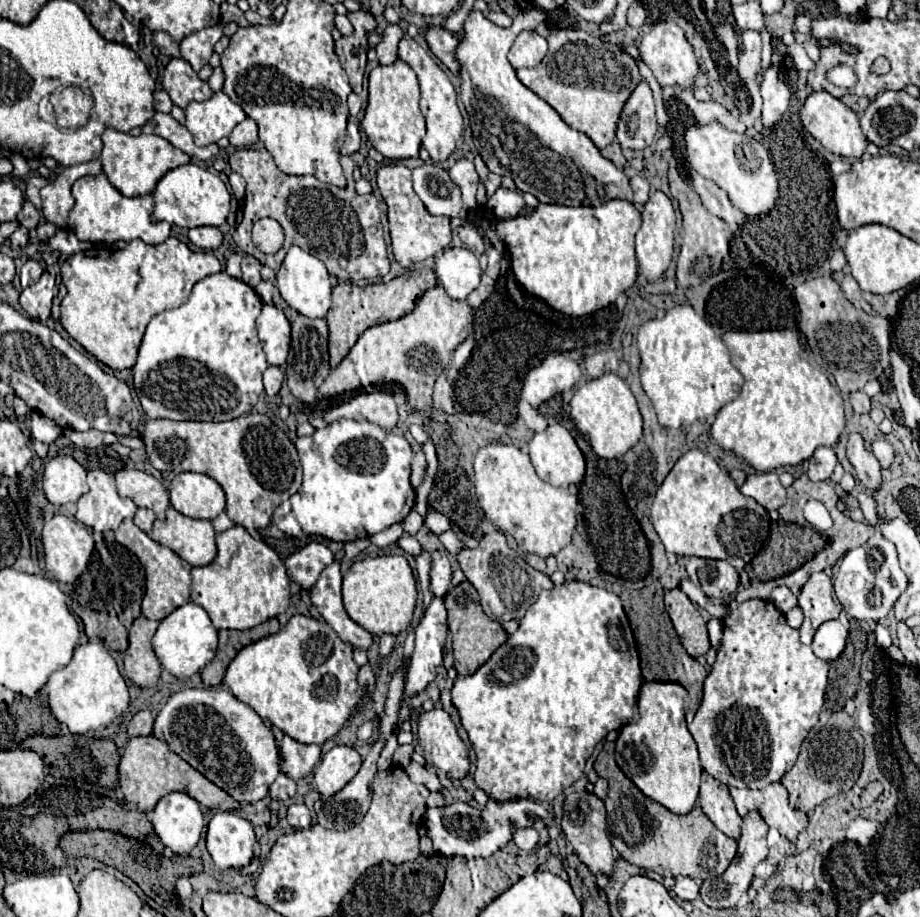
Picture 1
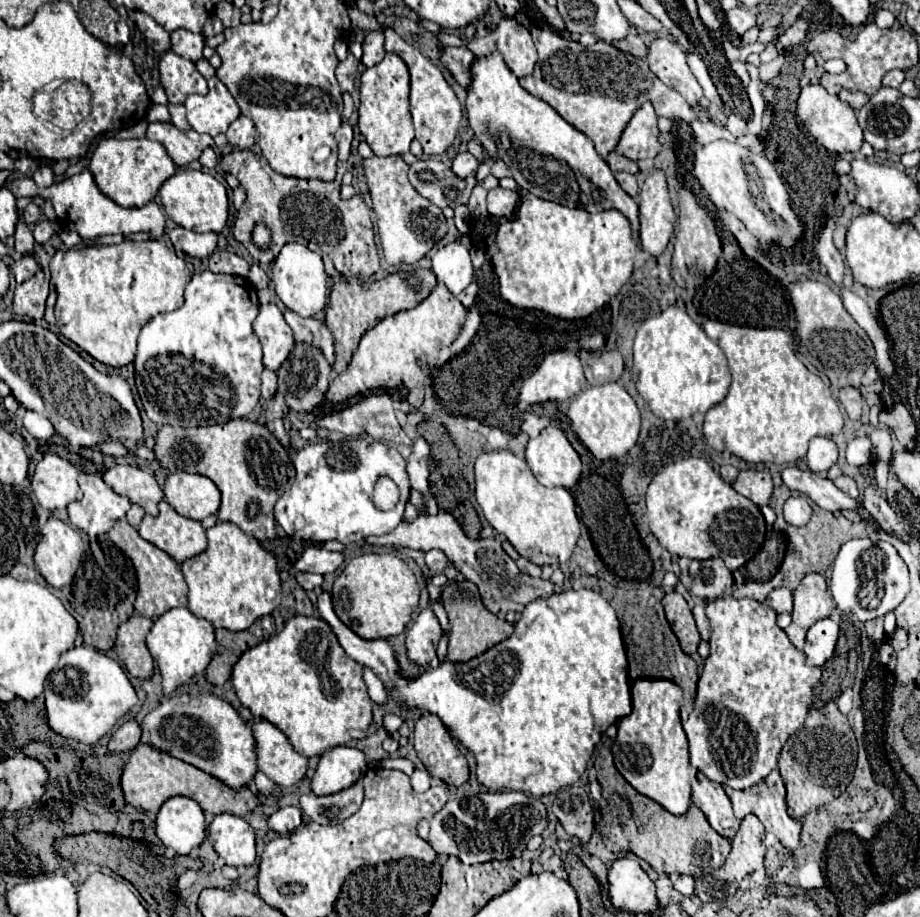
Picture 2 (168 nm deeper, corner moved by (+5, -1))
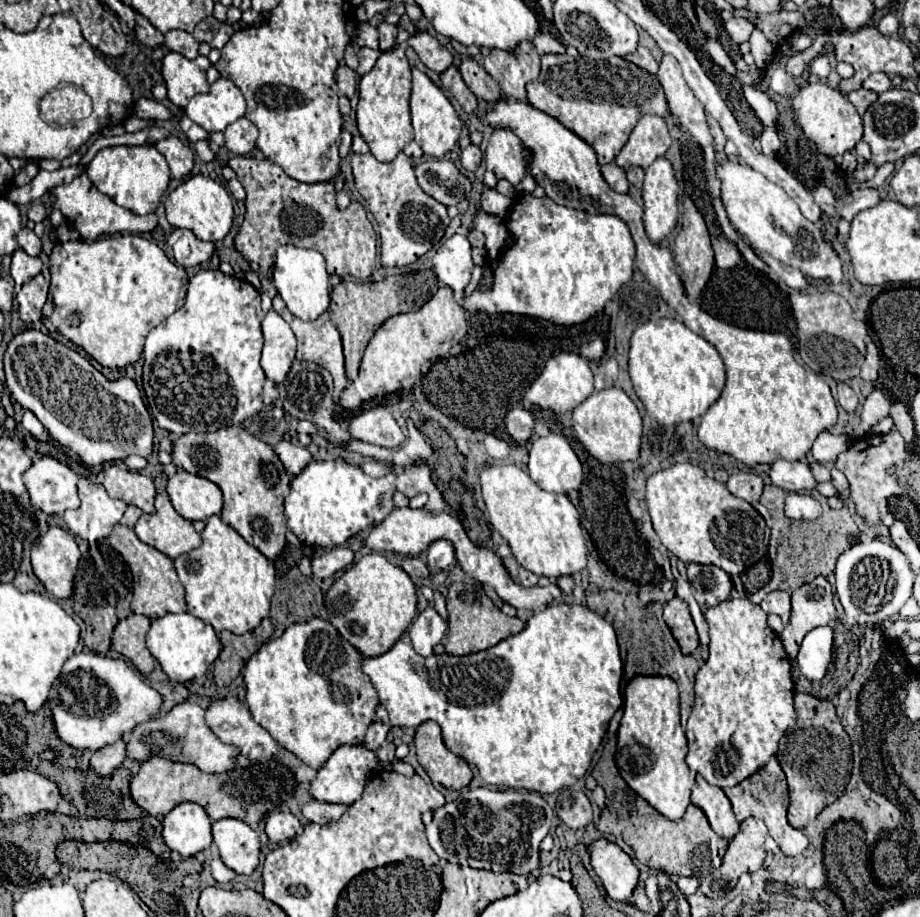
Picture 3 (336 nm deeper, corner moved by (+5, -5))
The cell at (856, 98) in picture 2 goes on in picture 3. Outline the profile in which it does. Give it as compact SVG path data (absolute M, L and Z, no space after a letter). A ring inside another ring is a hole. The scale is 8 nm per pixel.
M864 87L848 93L848 101L856 107L856 111L858 111L860 115L866 113L866 109L876 101L876 97L878 97L878 95L876 95L874 91L868 91L868 89L864 89Z

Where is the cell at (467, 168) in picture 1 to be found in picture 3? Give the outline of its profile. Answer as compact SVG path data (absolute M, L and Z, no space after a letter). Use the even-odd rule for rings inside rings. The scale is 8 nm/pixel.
M468 145L468 147L462 151L460 161L462 161L462 165L464 165L468 171L476 171L476 167L482 163L482 151L480 151L480 147Z

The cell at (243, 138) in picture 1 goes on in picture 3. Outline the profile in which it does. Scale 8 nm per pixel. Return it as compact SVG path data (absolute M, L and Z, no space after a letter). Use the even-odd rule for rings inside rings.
M240 117L238 121L230 123L224 131L226 147L234 155L248 155L256 147L256 137L258 137L256 125L252 121L248 121L246 117Z

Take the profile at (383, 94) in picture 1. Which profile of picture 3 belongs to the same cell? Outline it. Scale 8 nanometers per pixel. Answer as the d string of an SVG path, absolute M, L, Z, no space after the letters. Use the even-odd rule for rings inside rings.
M398 47L390 53L382 53L366 75L362 75L360 85L358 85L358 107L356 107L356 123L362 139L368 143L372 155L378 161L392 161L412 139L414 131L410 125L410 109L408 109L408 99L410 99L410 89L412 89L412 73L408 59L404 55L404 49Z

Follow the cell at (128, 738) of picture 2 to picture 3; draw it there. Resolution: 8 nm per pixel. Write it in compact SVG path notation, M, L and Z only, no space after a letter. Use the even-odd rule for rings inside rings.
M118 739L116 743L96 751L92 757L90 757L90 769L100 775L100 777L106 777L110 775L114 769L118 769L122 765L122 761L126 759L126 743L122 739Z

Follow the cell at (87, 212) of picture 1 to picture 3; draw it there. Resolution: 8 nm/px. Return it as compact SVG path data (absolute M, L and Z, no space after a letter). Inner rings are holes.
M86 173L76 177L68 185L58 185L58 189L56 189L56 209L62 211L68 225L72 229L76 229L80 233L80 237L86 239L86 241L96 241L96 239L100 239L104 235L112 235L112 233L150 233L158 225L158 219L156 219L154 213L144 215L144 217L136 215L136 213L116 205L110 197L102 195L90 183Z

